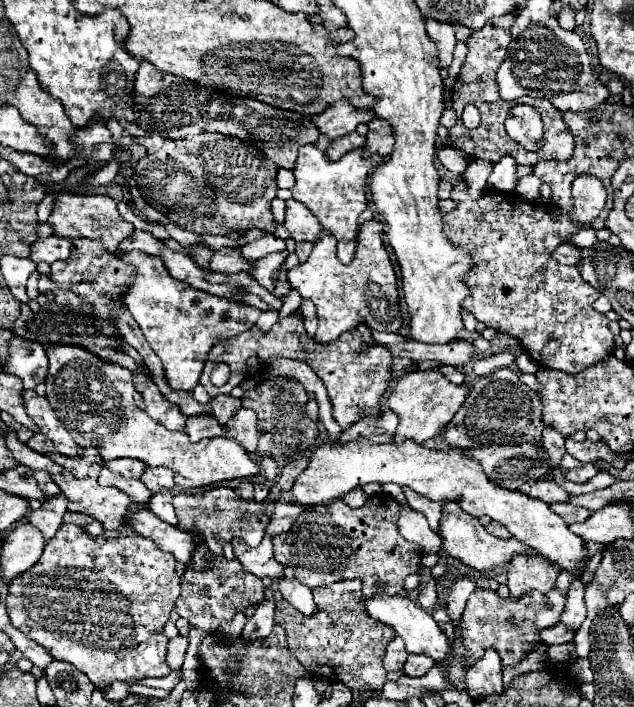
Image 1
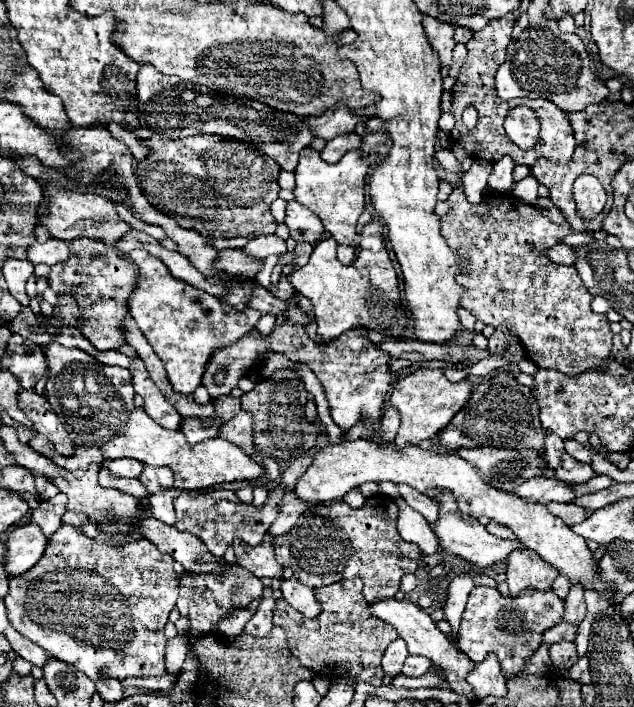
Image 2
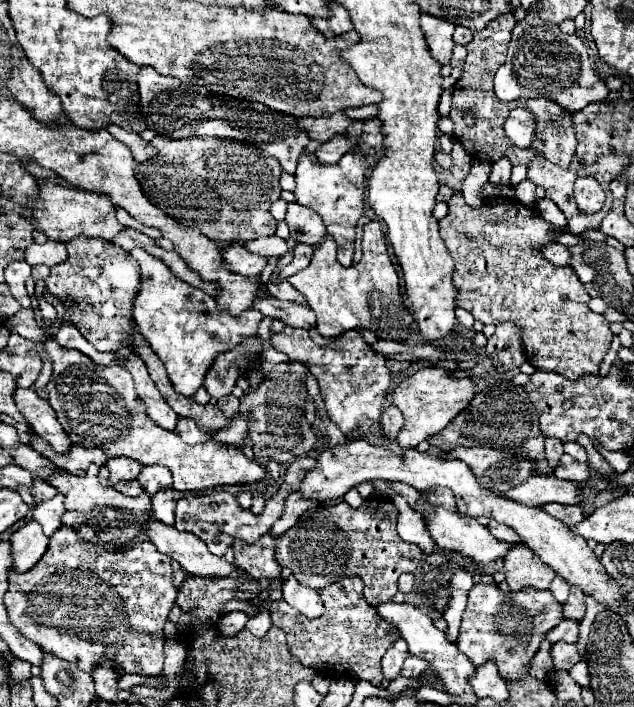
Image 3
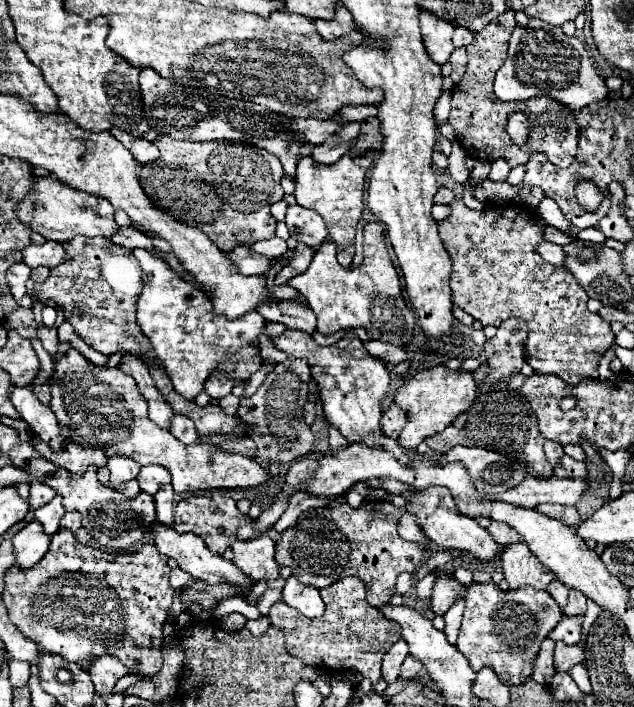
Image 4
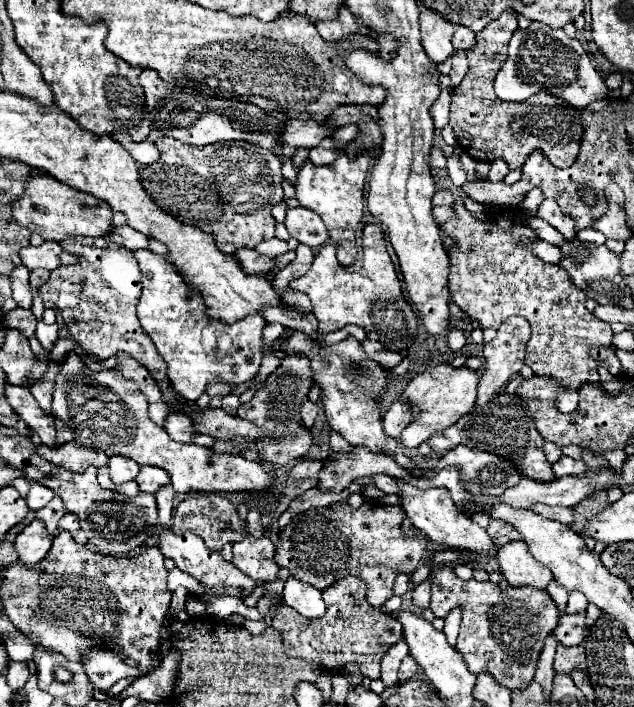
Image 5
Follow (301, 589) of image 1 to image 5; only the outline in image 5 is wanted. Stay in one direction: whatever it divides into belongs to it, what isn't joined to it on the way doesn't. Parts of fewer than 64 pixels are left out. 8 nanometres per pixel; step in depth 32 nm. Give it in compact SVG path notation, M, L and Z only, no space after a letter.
M292 576L286 580L282 598L284 598L286 606L294 608L296 612L300 612L306 618L320 618L326 610L320 590L316 590L310 584L304 584Z

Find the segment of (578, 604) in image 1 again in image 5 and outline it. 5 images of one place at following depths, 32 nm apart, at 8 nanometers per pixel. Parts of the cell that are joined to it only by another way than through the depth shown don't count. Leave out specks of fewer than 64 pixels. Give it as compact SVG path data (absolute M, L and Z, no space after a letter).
M570 592L568 598L568 606L566 606L566 614L574 614L574 612L584 612L588 606L588 600L582 592Z

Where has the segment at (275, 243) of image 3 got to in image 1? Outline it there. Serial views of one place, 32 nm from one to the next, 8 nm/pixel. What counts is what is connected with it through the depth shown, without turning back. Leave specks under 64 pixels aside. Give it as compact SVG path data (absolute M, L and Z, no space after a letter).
M266 234L254 242L248 242L246 246L241 247L241 254L249 262L254 262L272 252L284 252L286 250L286 244L284 240L276 238L274 234Z

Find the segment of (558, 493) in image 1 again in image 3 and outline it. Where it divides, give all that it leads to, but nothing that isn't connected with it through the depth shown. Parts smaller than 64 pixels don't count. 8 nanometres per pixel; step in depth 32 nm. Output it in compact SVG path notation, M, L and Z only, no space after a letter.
M530 476L520 486L504 492L502 496L528 506L542 506L548 502L578 504L582 488L584 484L558 480L556 476Z

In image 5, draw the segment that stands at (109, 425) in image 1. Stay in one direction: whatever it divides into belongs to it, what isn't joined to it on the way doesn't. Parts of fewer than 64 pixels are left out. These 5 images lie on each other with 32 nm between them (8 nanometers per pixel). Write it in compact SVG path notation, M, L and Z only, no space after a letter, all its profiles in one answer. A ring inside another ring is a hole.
M42 320L38 322L36 326L36 334L38 342L46 348L46 350L52 350L54 348L54 342L56 342L56 324L44 324ZM74 352L68 354L58 364L60 372L54 382L54 414L66 422L66 426L74 432L74 440L88 448L100 448L108 456L124 456L134 460L136 464L152 464L166 470L172 478L172 486L176 492L272 492L274 482L270 474L258 466L256 462L250 462L242 456L234 454L212 454L210 448L196 446L196 444L180 444L172 442L172 438L164 432L162 426L152 424L148 418L148 400L138 390L134 380L124 380L116 370L104 370L104 372L92 372L82 362L82 358Z

